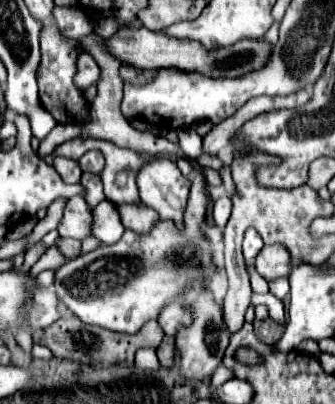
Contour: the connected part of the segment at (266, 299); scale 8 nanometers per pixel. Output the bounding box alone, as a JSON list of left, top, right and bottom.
[251,293,285,323]

